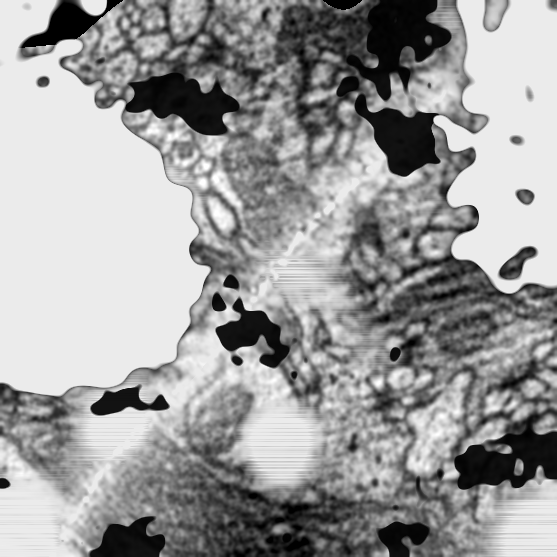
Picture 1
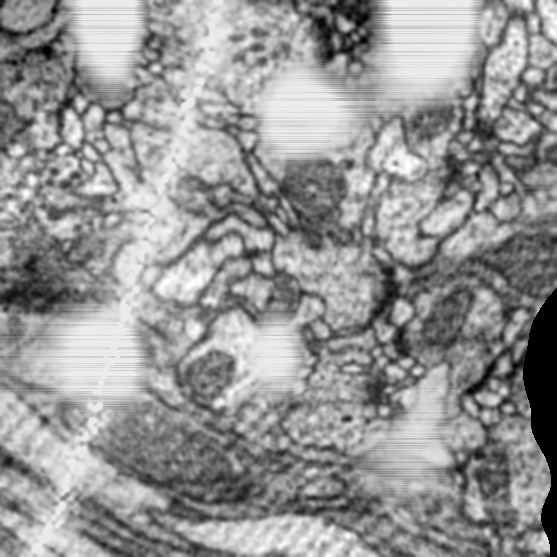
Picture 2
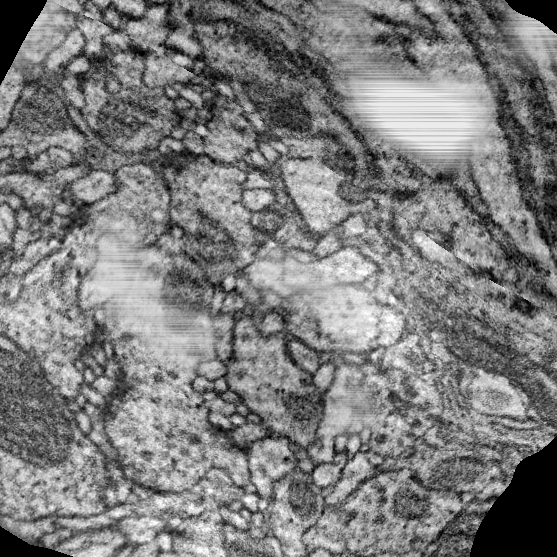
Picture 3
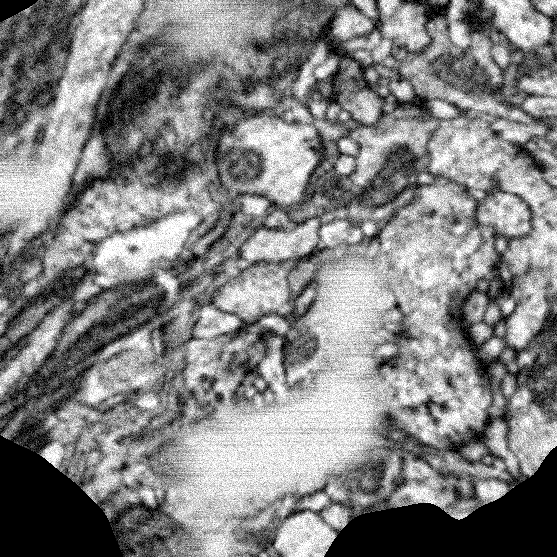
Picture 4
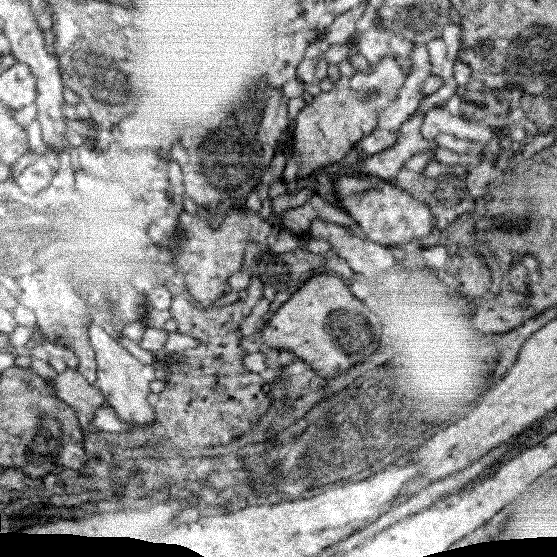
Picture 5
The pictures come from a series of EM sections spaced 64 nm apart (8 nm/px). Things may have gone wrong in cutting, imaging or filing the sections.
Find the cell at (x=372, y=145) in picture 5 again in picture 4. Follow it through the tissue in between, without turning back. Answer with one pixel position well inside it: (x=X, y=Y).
(x=304, y=303)

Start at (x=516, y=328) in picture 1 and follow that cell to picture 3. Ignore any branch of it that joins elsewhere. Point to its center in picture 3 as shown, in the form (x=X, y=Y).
(x=125, y=123)

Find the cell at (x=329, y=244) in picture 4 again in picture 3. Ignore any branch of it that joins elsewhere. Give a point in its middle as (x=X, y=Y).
(x=265, y=274)

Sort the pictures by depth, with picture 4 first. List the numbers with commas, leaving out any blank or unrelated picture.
4, 3, 2, 5, 1

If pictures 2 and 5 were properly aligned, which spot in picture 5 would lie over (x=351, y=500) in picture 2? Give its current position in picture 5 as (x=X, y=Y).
(x=184, y=489)

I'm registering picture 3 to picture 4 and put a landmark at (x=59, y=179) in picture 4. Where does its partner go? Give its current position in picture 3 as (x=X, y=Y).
(x=481, y=172)

